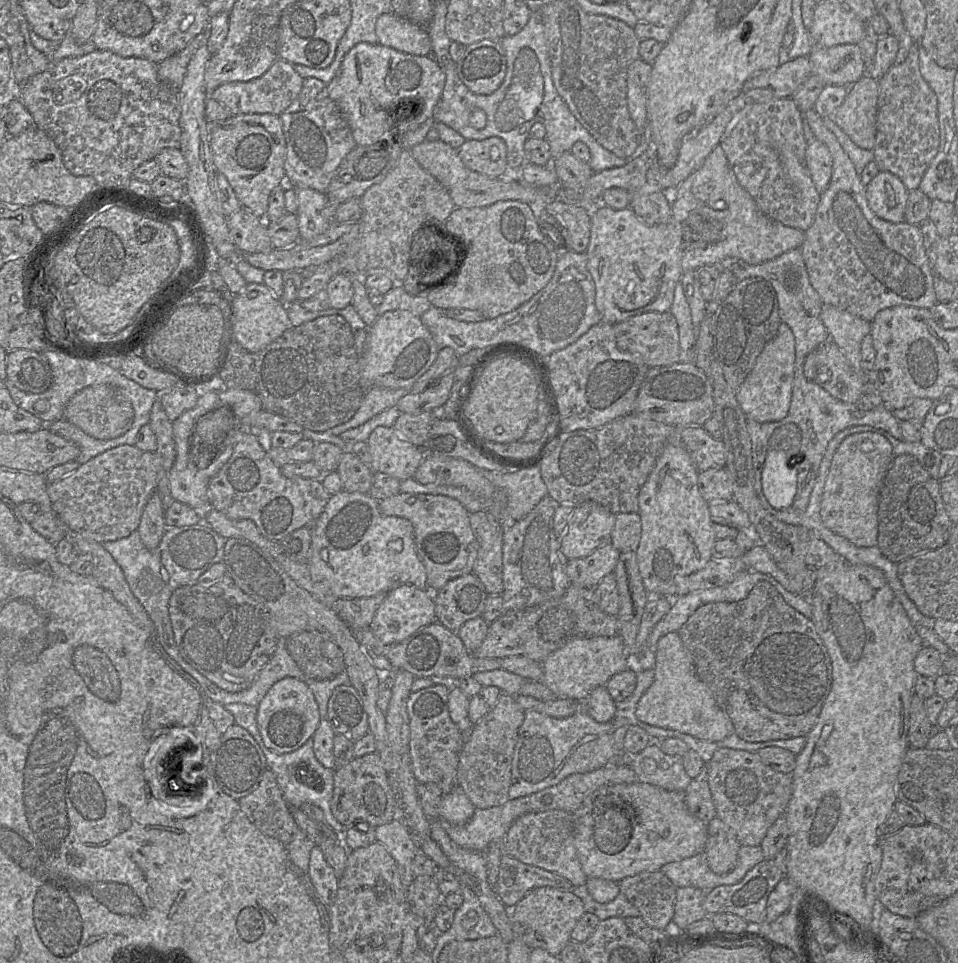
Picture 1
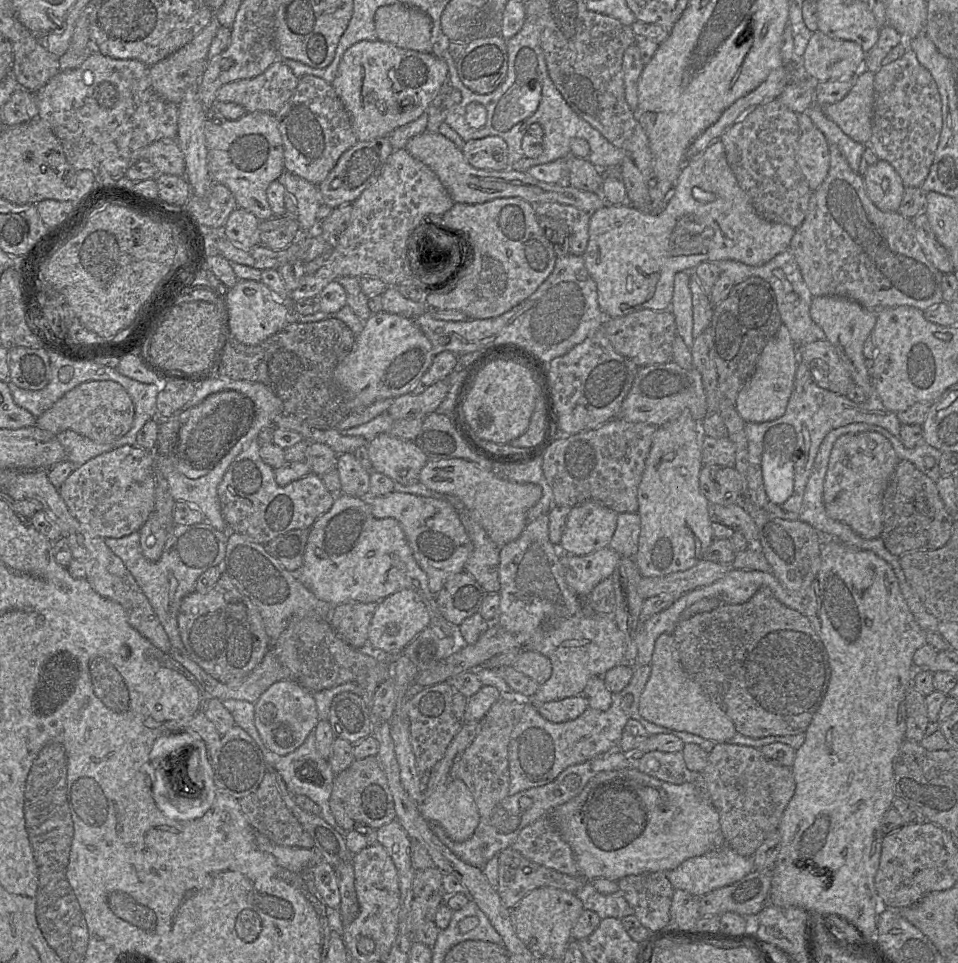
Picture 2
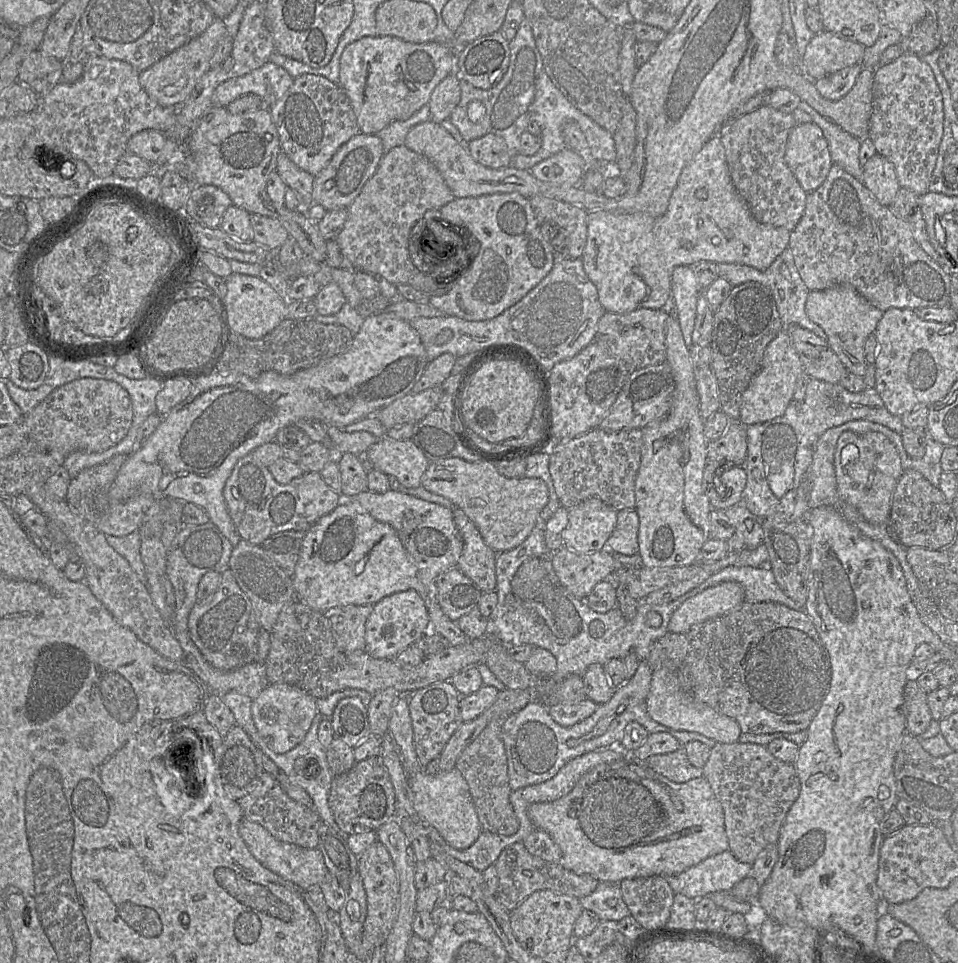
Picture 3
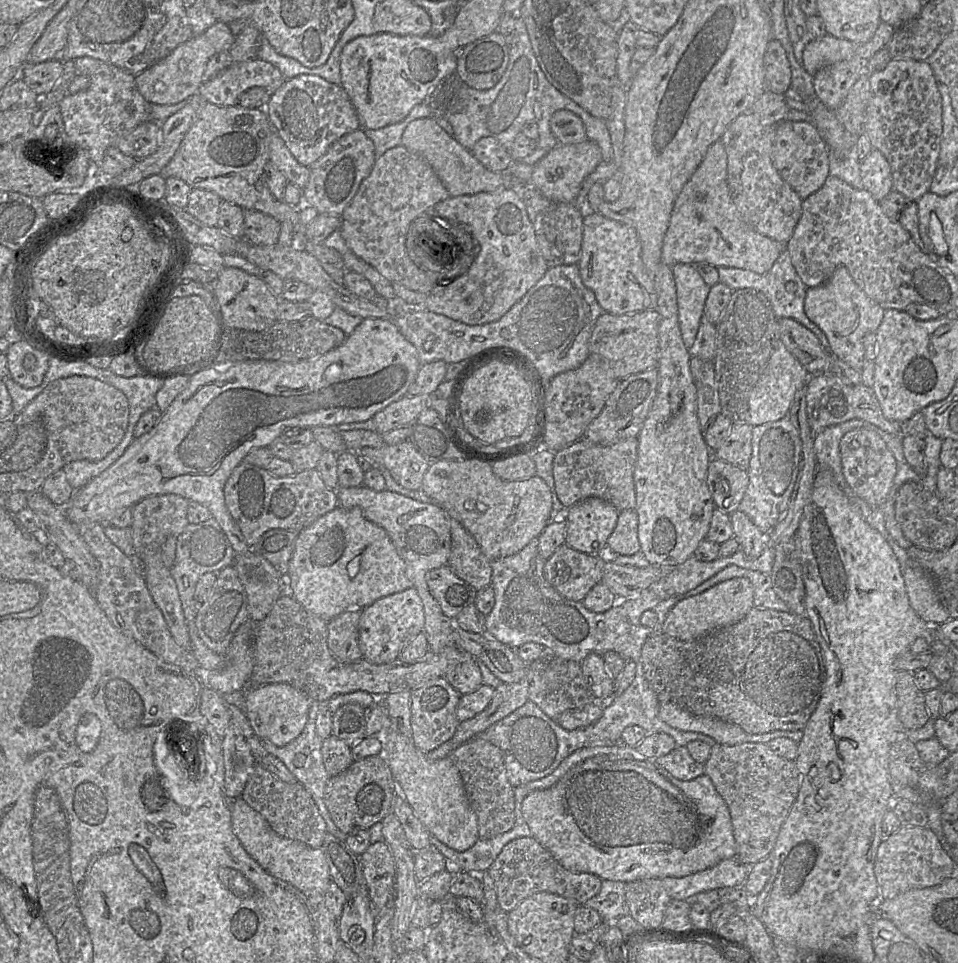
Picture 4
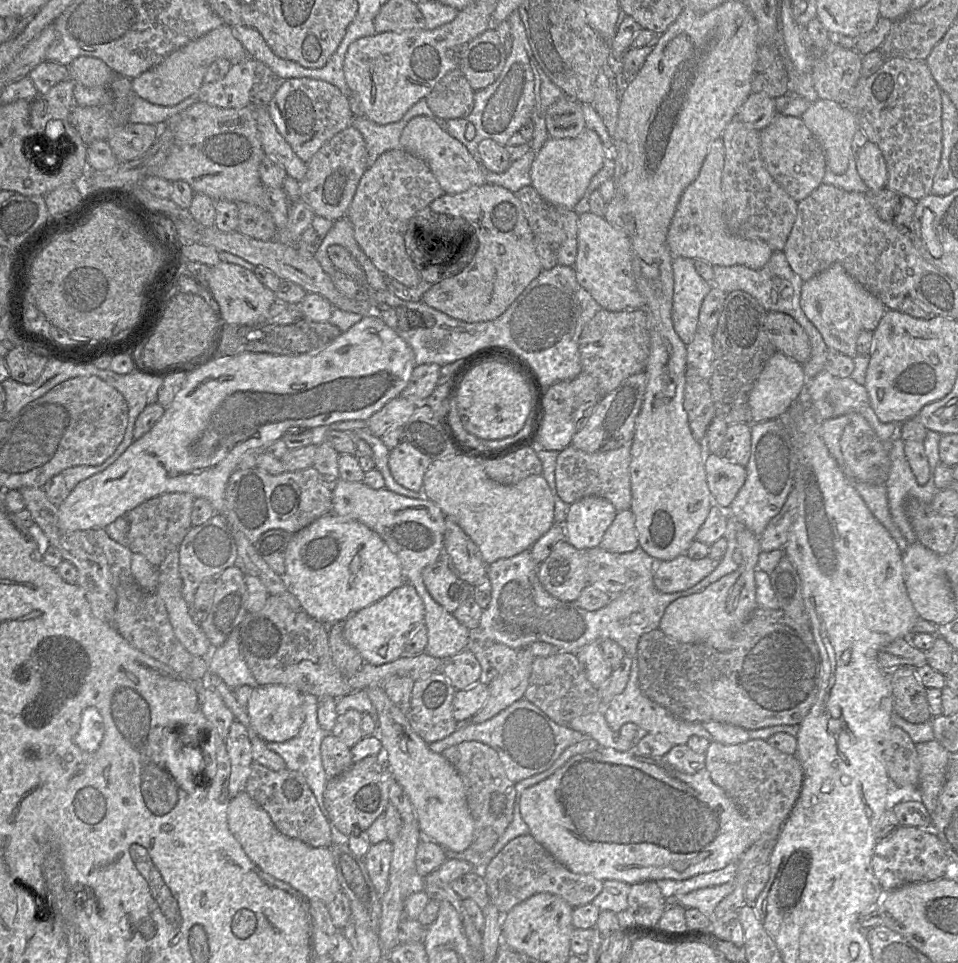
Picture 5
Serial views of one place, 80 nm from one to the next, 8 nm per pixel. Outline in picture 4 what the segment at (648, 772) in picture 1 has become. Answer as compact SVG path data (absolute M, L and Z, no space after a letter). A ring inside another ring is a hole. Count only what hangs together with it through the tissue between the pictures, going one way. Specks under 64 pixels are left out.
M676 746L655 762L679 780L692 780L705 774L705 763L695 761L686 746Z

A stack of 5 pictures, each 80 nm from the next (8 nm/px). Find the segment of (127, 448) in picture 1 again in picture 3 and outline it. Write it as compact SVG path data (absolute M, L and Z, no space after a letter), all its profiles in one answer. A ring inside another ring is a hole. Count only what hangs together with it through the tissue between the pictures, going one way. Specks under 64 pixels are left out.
M118 454L105 463L83 469L70 480L68 485L65 500L71 509L105 535L121 537L138 530L144 514L156 500L153 495L139 495L125 502L111 503L109 498L110 487L127 458L128 455Z

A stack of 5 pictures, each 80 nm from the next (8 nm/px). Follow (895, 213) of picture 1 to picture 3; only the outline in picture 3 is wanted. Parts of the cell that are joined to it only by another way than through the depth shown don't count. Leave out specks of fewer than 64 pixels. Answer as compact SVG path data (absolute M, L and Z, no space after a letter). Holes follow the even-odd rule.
M875 153L862 170L863 184L880 204L888 207L901 188L893 163Z

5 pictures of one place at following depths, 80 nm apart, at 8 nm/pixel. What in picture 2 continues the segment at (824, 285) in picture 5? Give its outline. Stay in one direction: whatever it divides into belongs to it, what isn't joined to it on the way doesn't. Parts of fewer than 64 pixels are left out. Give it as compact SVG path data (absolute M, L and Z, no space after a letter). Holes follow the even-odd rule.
M838 296L813 297L809 312L812 320L825 333L826 340L835 347L853 382L865 391L867 399L869 396L875 396L876 390L871 373L864 362L863 347L875 327L878 314L868 311L856 301Z

